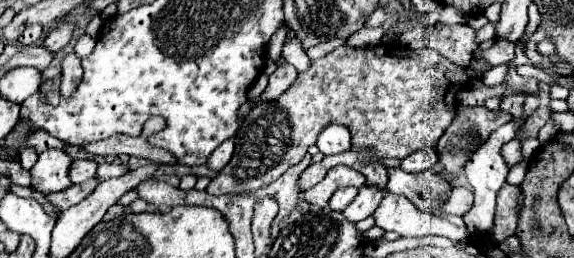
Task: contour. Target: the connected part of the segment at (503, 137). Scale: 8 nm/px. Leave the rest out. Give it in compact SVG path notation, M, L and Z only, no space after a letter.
M533 92L525 98L525 104L523 104L523 114L521 114L521 120L513 120L509 124L503 124L501 128L497 128L489 140L485 144L481 144L481 148L477 148L477 152L473 152L473 156L469 156L469 160L465 162L465 168L463 168L463 174L467 178L467 182L473 186L473 194L475 194L475 204L473 208L463 216L467 228L469 228L469 234L471 236L479 236L483 232L487 232L491 226L493 226L493 212L495 212L495 196L499 192L499 188L505 184L507 180L507 174L509 174L509 168L505 164L505 160L501 158L501 146L505 142L509 142L511 138L515 138L517 130L525 124L525 120L539 108L539 92Z

